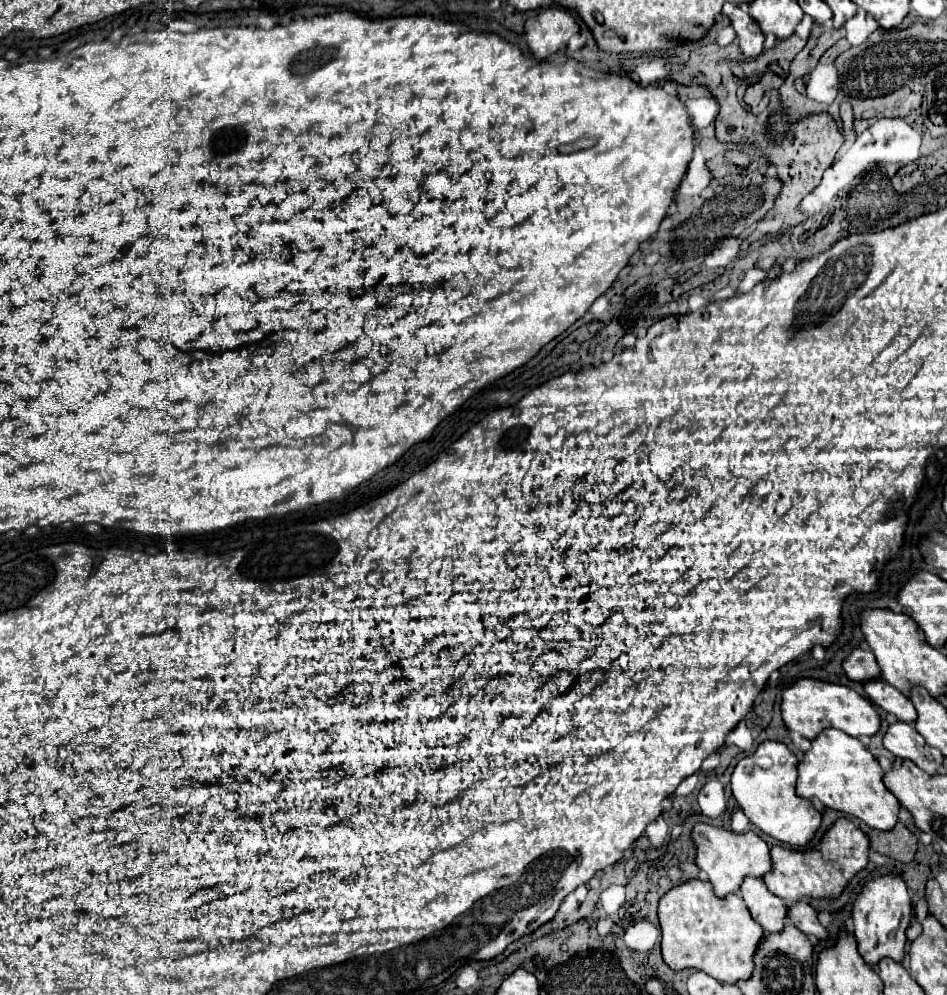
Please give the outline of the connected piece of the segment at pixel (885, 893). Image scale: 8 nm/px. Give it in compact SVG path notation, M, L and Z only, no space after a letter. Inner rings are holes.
M886 875L866 883L866 887L862 889L860 897L854 903L852 917L854 917L854 935L858 941L858 951L866 961L866 965L876 967L878 961L884 957L902 963L906 955L906 929L912 917L910 895L902 877Z

